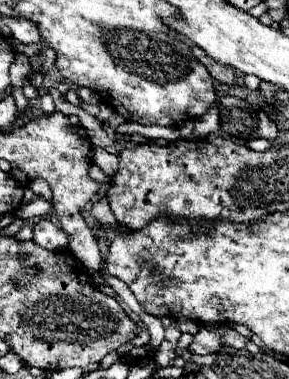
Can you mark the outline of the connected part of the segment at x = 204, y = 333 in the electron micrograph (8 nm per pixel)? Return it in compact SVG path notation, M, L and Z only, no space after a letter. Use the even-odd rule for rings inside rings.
M214 324L200 326L200 332L194 336L188 350L192 354L212 354L212 352L216 352L222 346L220 330L222 330L222 326L214 326Z

